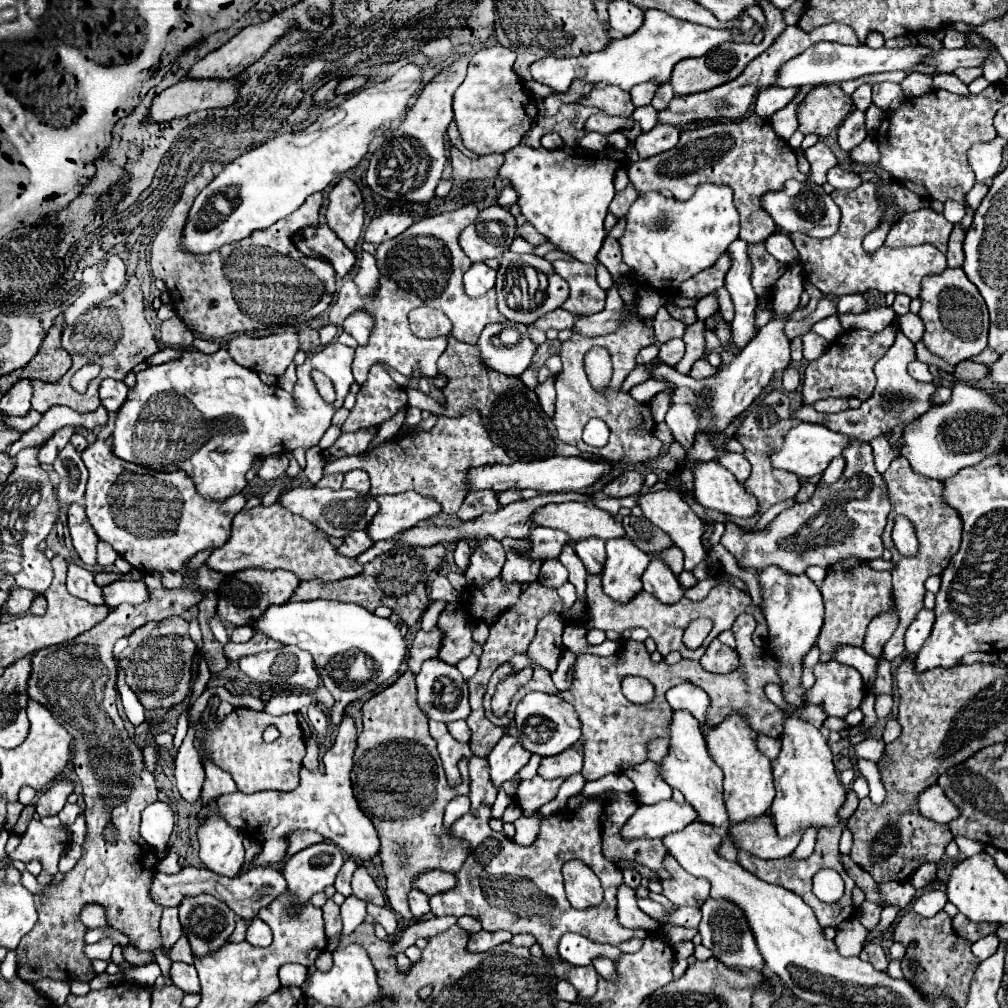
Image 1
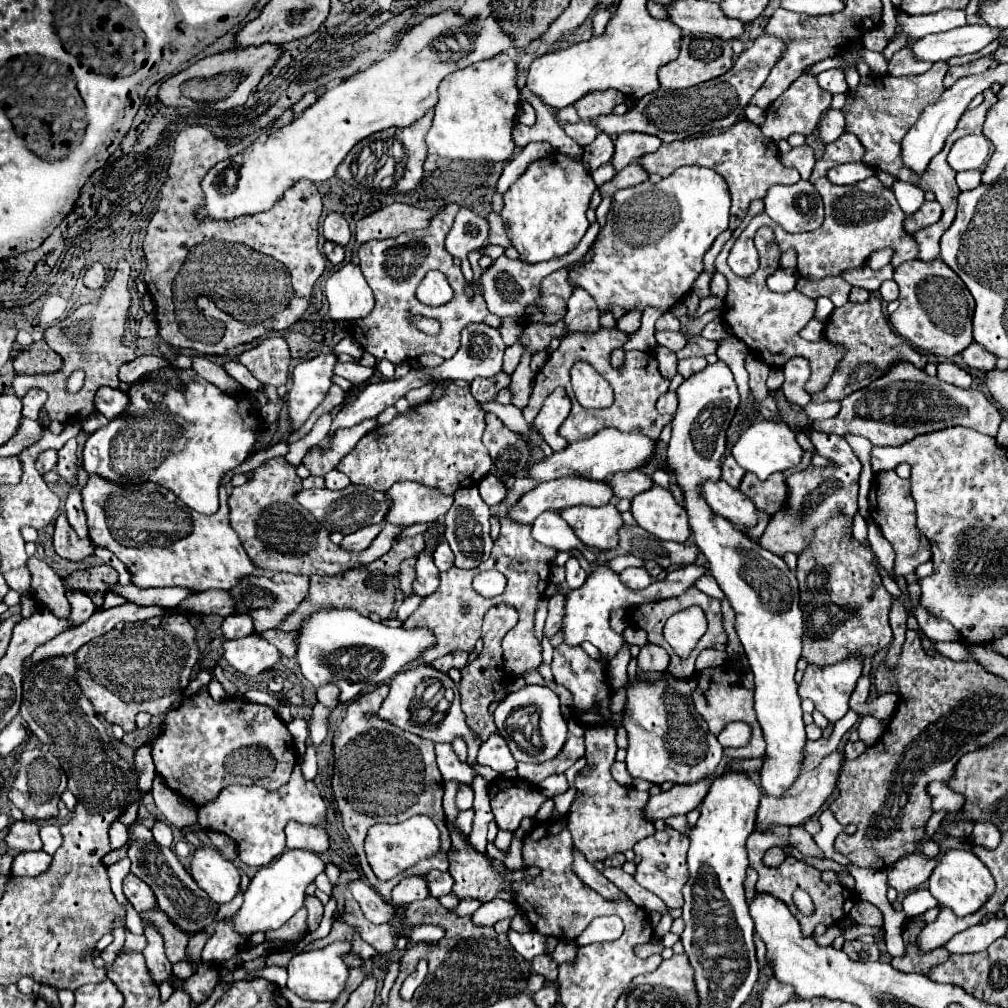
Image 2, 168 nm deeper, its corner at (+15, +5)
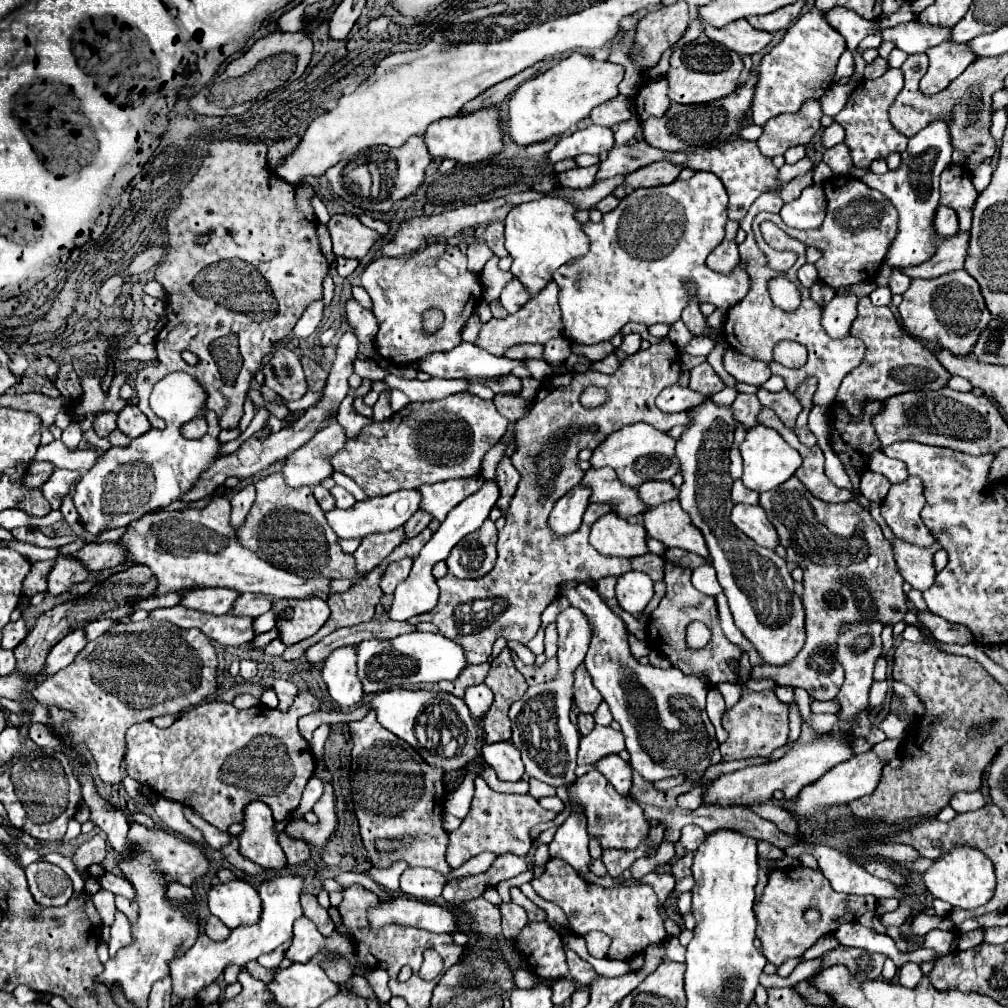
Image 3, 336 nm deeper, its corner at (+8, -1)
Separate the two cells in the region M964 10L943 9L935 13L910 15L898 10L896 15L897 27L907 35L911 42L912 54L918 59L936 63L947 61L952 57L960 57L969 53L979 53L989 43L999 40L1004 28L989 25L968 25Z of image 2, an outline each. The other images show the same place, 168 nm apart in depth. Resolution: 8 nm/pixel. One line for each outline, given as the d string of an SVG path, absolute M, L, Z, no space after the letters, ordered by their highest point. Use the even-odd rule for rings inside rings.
M943 9L935 13L910 15L908 12L898 10L896 22L900 32L907 35L912 45L928 35L965 26L967 24L965 13L964 10Z
M968 25L956 27L939 34L931 34L920 42L912 43L912 54L918 59L936 63L947 61L969 53L979 53L989 43L999 40L1004 28L989 25Z

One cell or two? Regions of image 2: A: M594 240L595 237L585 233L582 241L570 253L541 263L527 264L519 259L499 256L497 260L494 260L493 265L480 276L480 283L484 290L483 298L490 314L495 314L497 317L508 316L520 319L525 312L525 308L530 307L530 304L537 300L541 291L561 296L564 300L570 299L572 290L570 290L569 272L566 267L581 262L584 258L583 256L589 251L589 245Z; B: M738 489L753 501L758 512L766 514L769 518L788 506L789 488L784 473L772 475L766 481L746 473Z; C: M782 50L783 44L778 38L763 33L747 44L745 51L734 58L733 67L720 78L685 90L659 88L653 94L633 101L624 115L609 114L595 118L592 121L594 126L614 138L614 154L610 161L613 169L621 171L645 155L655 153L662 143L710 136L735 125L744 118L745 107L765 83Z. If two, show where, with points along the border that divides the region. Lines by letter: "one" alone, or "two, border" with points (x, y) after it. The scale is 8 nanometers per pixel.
A: two, border (565, 268), (562, 267), (551, 272), (540, 283), (543, 290)
B: one
C: two, border (614, 138), (622, 133), (646, 133), (653, 134), (662, 142)

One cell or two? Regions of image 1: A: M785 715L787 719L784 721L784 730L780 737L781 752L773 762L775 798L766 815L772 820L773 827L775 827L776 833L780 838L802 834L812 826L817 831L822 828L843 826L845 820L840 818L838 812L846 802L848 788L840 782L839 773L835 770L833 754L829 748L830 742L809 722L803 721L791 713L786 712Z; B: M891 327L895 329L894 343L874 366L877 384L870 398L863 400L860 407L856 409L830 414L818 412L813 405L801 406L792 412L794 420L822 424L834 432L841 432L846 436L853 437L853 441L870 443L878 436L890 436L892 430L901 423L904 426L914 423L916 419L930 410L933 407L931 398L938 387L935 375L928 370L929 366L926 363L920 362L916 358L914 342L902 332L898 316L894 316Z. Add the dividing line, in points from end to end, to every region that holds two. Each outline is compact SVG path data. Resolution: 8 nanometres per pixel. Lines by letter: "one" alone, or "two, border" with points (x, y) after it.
A: one
B: two, border (917, 359), (914, 359), (907, 366), (907, 371), (919, 381), (934, 382)

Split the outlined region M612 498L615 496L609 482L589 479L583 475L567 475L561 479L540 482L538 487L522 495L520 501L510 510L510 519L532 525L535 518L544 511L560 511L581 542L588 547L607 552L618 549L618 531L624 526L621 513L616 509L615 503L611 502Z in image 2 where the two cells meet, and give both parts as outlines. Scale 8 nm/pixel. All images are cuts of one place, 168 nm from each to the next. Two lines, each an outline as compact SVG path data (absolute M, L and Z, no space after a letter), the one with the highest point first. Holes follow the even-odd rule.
M567 475L561 479L540 482L538 487L522 495L520 501L517 501L510 510L510 519L532 525L535 518L544 511L560 511L577 505L599 507L612 503L612 498L614 499L615 496L609 482L589 479L588 476L583 475Z
M615 503L599 507L577 505L560 512L581 542L607 552L618 549L618 531L624 526L621 513L615 506Z

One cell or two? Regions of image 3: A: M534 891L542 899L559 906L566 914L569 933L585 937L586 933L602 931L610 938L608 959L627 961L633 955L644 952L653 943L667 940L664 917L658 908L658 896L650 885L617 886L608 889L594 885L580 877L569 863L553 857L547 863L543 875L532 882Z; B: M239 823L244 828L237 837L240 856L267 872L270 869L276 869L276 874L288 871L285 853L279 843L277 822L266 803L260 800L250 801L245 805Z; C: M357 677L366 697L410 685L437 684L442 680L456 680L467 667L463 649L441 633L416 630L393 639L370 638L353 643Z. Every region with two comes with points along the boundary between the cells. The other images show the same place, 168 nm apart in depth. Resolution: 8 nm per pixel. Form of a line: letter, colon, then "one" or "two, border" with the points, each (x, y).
A: one
B: one
C: one

